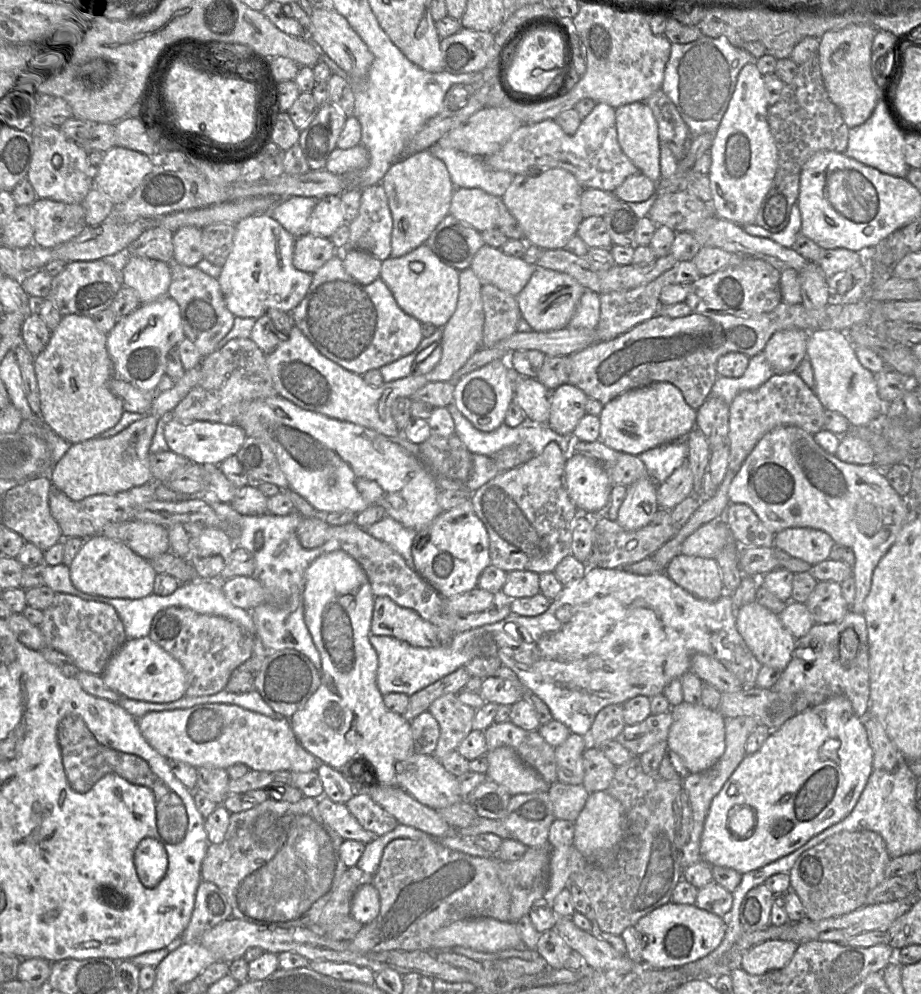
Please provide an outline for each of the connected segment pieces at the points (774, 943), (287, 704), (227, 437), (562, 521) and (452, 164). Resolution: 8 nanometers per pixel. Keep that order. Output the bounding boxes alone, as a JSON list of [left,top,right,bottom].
[[741,940,799,975],[255,649,320,719],[164,417,247,465],[471,442,579,574],[428,143,514,198]]

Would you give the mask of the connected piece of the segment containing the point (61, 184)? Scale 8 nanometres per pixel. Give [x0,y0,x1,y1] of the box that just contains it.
[27,125,94,204]

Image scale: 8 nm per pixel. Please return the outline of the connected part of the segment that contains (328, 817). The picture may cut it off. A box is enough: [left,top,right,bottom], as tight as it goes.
[317,795,379,844]

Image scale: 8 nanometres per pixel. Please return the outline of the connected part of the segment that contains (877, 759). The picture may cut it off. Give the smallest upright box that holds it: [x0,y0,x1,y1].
[863,714,905,772]

